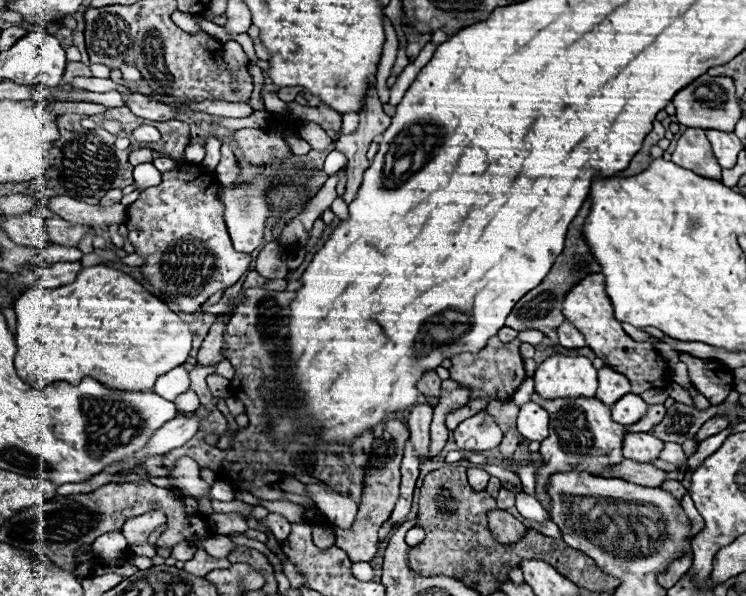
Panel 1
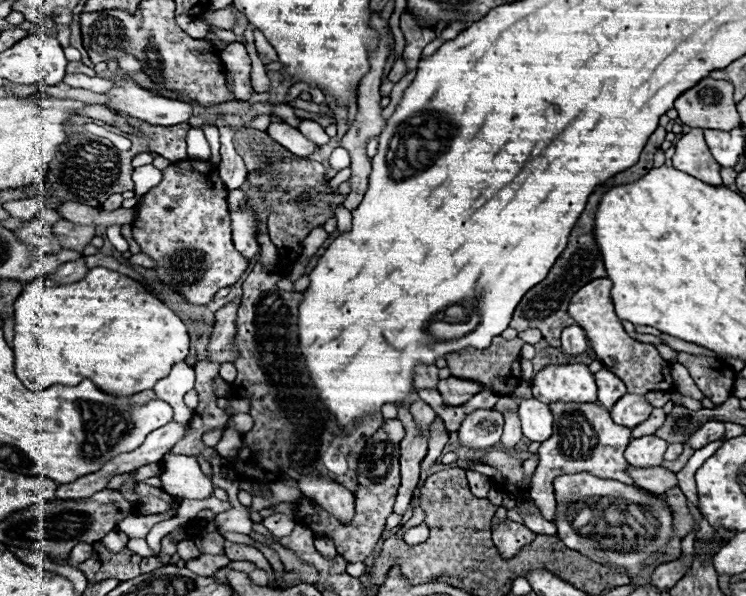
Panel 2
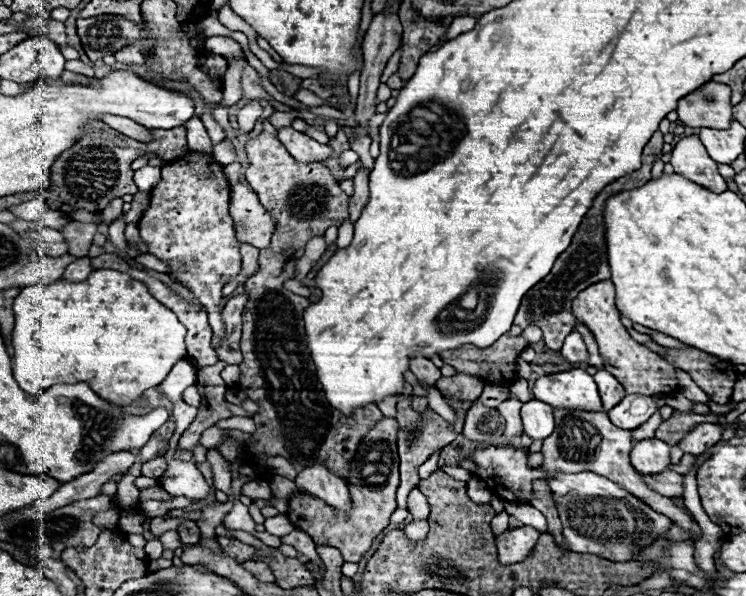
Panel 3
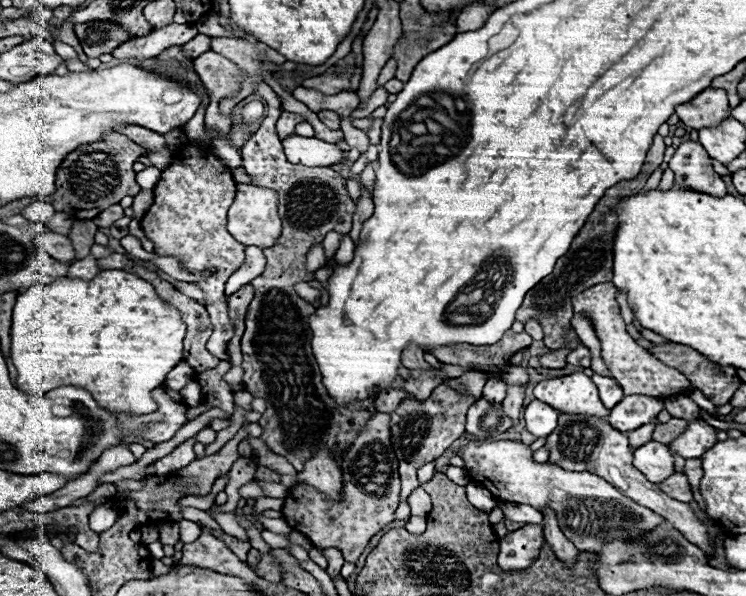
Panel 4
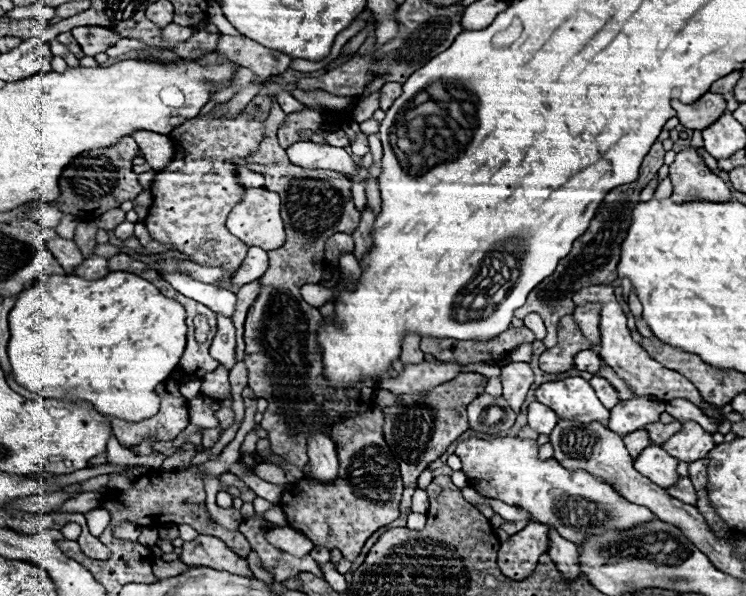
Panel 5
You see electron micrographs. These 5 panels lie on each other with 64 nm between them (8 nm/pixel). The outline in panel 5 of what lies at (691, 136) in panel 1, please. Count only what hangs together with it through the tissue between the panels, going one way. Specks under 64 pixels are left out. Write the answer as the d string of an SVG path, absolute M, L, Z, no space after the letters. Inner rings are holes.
M688 146L676 154L676 160L670 164L672 178L672 198L676 202L684 200L710 200L726 202L730 200L730 190L722 178L718 178L696 152L698 148Z

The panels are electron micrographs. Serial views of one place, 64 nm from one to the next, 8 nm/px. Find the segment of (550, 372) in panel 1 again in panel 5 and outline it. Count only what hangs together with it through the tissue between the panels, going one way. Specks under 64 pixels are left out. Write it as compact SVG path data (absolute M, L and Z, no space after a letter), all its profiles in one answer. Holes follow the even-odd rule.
M580 376L540 384L536 388L536 400L552 408L558 418L588 416L590 420L604 422L610 416L598 396L594 396L594 388L590 388L590 382Z

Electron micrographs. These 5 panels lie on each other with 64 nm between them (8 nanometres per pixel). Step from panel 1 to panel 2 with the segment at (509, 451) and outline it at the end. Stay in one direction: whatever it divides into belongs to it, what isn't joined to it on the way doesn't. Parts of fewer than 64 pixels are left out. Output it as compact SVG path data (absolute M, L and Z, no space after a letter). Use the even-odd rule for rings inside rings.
M506 414L504 416L504 434L502 434L502 448L504 450L514 450L514 446L520 442L522 432L520 432L520 420L516 414Z

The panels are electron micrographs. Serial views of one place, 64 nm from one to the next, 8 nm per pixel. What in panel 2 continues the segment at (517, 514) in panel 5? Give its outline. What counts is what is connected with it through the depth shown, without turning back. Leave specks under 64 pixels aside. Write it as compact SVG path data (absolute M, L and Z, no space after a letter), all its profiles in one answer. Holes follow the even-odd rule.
M522 514L524 518L524 526L530 528L534 534L542 534L546 532L548 536L556 536L556 524L542 518L542 516L536 516L536 514Z

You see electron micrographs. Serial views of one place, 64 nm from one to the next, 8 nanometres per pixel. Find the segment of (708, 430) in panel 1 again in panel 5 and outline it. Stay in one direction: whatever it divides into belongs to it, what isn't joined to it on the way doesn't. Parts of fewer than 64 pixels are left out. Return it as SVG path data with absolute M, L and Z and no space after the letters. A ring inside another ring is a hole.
M682 422L682 430L664 442L662 448L678 460L694 462L706 458L706 454L714 448L714 438L698 422Z

